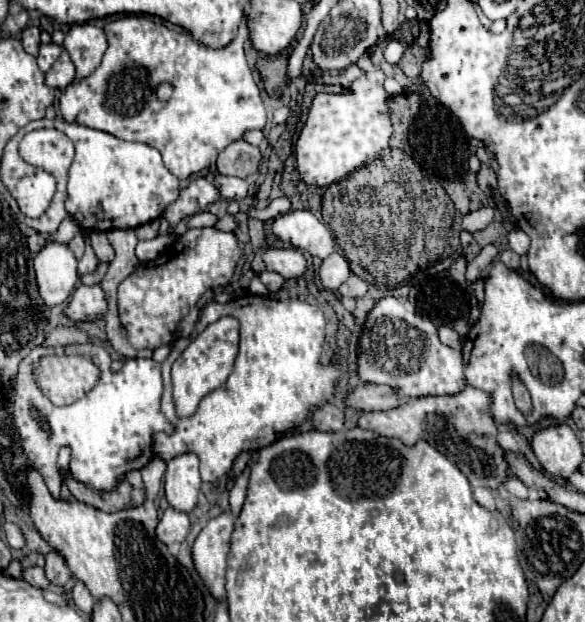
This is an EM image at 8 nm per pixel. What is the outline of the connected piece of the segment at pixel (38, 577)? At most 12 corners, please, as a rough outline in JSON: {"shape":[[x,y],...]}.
{"shape":[[29,567],[21,579],[33,587],[47,589],[49,581],[41,567]]}

